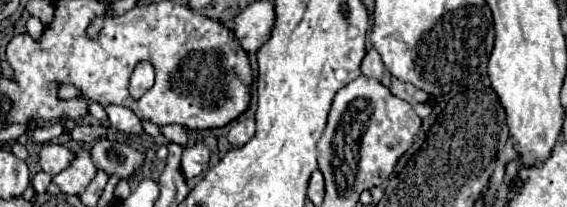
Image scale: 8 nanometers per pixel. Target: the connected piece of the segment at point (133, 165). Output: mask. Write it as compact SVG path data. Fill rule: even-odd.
M99 138L99 140L93 144L93 148L91 148L91 158L93 158L93 162L95 162L97 168L105 170L109 176L111 176L111 174L117 174L119 178L129 178L135 170L139 170L139 168L143 166L143 156L141 156L137 150L133 150L133 148L127 146L127 144L113 142L113 140L109 140L109 138Z

